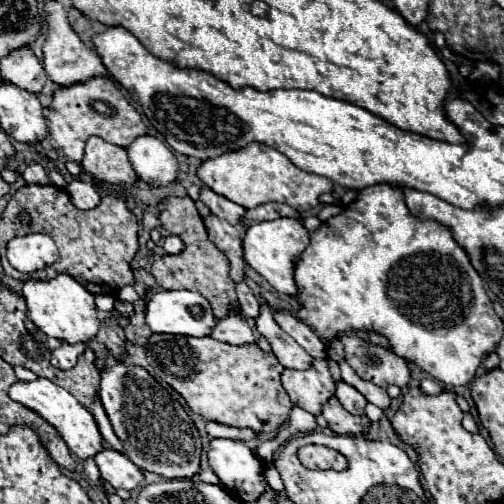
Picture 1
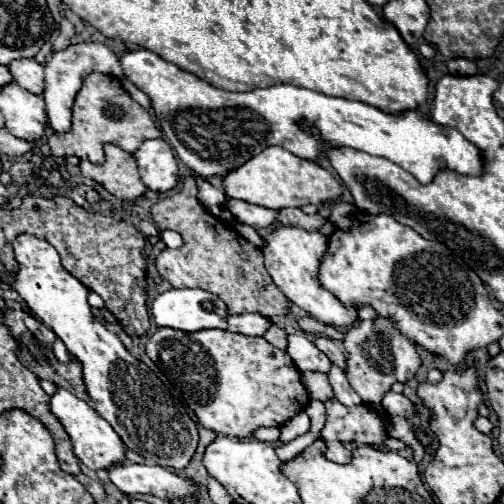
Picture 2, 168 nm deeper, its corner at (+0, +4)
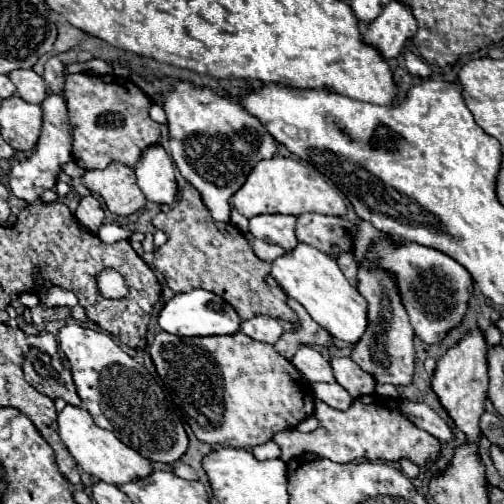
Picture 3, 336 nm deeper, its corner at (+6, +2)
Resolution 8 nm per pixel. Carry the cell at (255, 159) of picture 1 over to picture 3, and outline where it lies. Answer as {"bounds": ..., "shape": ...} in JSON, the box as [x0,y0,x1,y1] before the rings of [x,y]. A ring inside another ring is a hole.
{"bounds":[231,157,347,219],"shape":[[[273,157],[259,161],[241,185],[241,189],[233,195],[231,205],[247,219],[263,213],[345,215],[347,211],[343,195],[333,181],[321,175],[321,171],[317,171],[313,165],[305,165],[291,157]]]}

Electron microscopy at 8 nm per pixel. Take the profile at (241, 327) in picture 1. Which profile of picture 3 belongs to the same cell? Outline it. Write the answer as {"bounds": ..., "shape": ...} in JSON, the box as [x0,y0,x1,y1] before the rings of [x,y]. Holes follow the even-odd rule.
{"bounds":[241,315,283,345],"shape":[[[255,315],[253,319],[247,319],[241,323],[241,333],[249,335],[251,339],[273,345],[281,337],[283,327],[277,319],[273,319],[269,315]]]}

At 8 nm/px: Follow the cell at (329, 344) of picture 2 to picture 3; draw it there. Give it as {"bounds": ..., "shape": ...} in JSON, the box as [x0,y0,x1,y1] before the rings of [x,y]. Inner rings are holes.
{"bounds":[331,357,375,397],"shape":[[[333,357],[331,359],[331,369],[335,375],[335,381],[345,387],[351,397],[359,397],[359,395],[367,395],[375,391],[375,381],[369,373],[361,371],[349,357]]]}

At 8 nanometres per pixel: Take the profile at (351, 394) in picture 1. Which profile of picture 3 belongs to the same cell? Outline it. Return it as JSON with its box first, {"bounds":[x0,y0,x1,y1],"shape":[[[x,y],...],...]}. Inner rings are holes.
{"bounds":[311,383,353,411],"shape":[[[313,383],[311,389],[317,399],[325,401],[333,409],[345,411],[353,403],[353,397],[339,383]]]}

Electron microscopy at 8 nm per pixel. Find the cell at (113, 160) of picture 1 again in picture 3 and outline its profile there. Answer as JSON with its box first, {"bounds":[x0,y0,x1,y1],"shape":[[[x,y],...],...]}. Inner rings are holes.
{"bounds":[81,163,147,215],"shape":[[[109,163],[109,167],[101,171],[85,171],[81,183],[93,195],[103,197],[107,207],[117,215],[131,215],[147,203],[137,187],[135,171],[123,163]]]}

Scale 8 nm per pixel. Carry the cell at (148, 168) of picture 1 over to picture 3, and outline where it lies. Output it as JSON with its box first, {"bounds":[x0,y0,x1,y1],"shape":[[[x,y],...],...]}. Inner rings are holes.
{"bounds":[135,145,177,205],"shape":[[[161,145],[147,147],[135,165],[137,185],[153,203],[171,205],[177,195],[173,161]]]}

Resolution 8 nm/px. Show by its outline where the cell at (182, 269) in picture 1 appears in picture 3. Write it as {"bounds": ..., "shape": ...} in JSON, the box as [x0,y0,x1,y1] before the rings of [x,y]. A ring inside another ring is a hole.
{"bounds":[153,183,297,323],"shape":[[[187,183],[177,203],[163,207],[153,217],[153,225],[155,229],[169,233],[169,241],[155,249],[153,265],[163,273],[167,285],[175,293],[201,287],[223,297],[237,311],[237,315],[241,315],[243,321],[263,313],[287,323],[297,323],[297,313],[287,305],[287,297],[281,287],[271,287],[265,283],[271,265],[261,261],[249,249],[245,235],[235,225],[223,223],[221,227],[217,221],[213,221],[201,201],[199,191],[193,185]]]}

